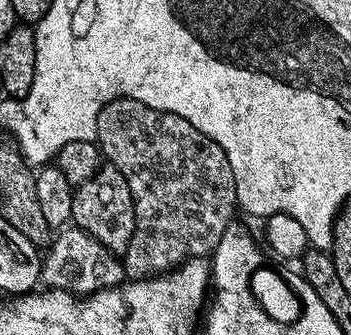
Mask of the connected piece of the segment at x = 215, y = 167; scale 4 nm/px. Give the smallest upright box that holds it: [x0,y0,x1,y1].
[95,99,238,280]

